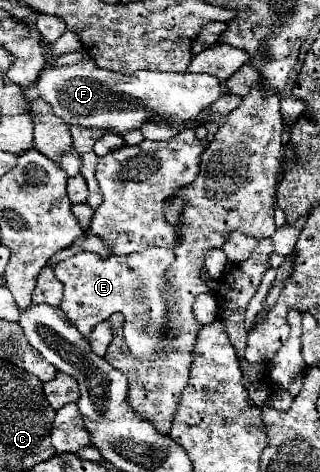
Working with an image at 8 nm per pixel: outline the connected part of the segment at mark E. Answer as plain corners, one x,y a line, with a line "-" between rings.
150,247
142,253
110,257
100,257
98,253
76,253
52,267
56,279
64,285
60,309
86,339
98,323
120,311
124,315
124,339
130,353
138,359
158,357
174,343
168,321
170,307
166,303
166,295
170,293
166,271
172,261
174,251
168,247

